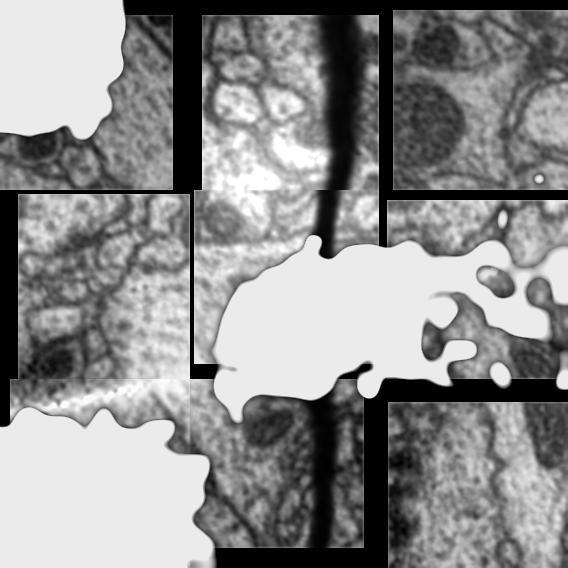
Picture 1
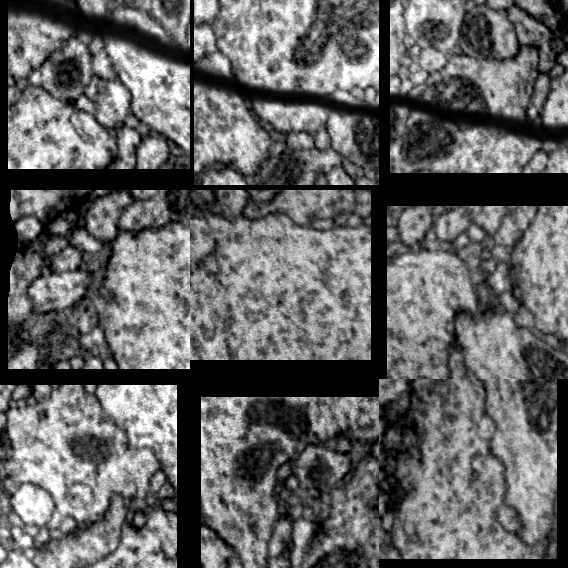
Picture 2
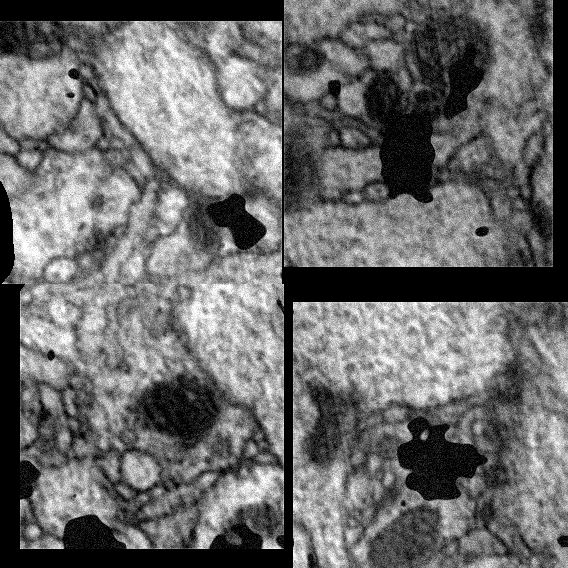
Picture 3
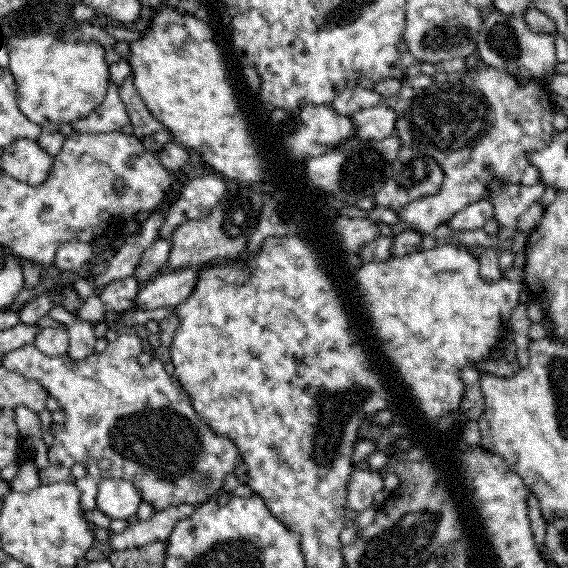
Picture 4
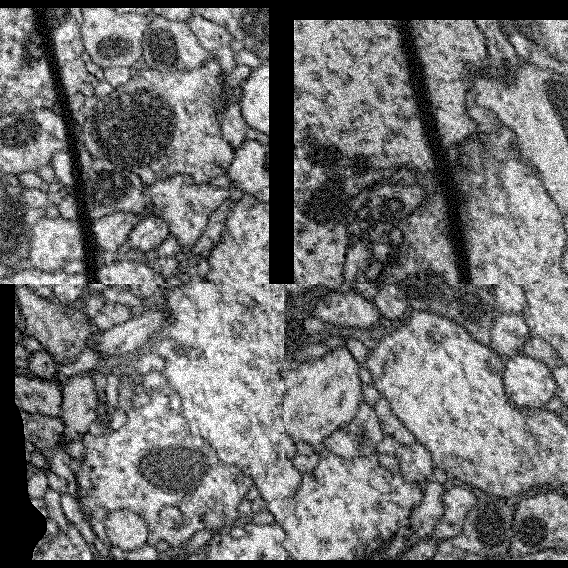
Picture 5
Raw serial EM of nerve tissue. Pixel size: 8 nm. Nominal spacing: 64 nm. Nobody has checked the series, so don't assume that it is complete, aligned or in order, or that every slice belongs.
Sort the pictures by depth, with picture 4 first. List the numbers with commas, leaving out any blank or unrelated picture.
4, 3, 5, 2, 1

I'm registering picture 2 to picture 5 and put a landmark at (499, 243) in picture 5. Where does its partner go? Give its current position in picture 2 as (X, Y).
(446, 492)

